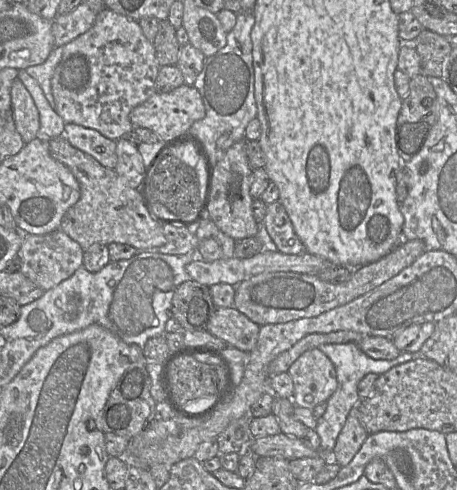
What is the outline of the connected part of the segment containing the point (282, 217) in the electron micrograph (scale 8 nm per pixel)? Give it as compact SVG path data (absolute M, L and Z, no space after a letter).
M279 201L267 205L264 224L279 252L289 255L307 253L284 206Z

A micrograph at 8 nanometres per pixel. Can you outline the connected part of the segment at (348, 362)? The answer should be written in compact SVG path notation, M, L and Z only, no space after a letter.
M354 342L349 343L343 343L343 344L323 344L318 347L326 356L329 357L329 359L333 362L336 373L337 373L337 388L336 391L330 396L330 398L326 401L327 408L325 413L318 419L317 426L315 428L315 431L320 437L320 450L324 454L328 454L330 458L330 453L334 449L336 445L337 438L344 427L344 424L347 420L347 417L349 413L356 408L358 403L360 402L360 397L358 394L358 384L361 381L361 379L369 373L375 373L377 375L381 375L385 372L387 372L389 369L391 369L394 366L397 366L399 364L408 362L413 360L417 355L419 354L413 354L410 352L401 352L396 358L391 360L375 360L368 355L366 355L358 346L358 344Z

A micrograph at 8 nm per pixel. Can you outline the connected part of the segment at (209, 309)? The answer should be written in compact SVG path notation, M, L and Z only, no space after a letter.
M193 279L180 284L173 295L172 317L183 330L207 331L216 309L209 287Z

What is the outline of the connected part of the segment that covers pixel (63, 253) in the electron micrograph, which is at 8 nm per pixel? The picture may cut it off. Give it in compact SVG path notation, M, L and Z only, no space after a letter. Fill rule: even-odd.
M60 229L42 235L23 234L18 252L22 260L20 271L36 286L47 291L70 278L83 266L83 253L82 247Z

